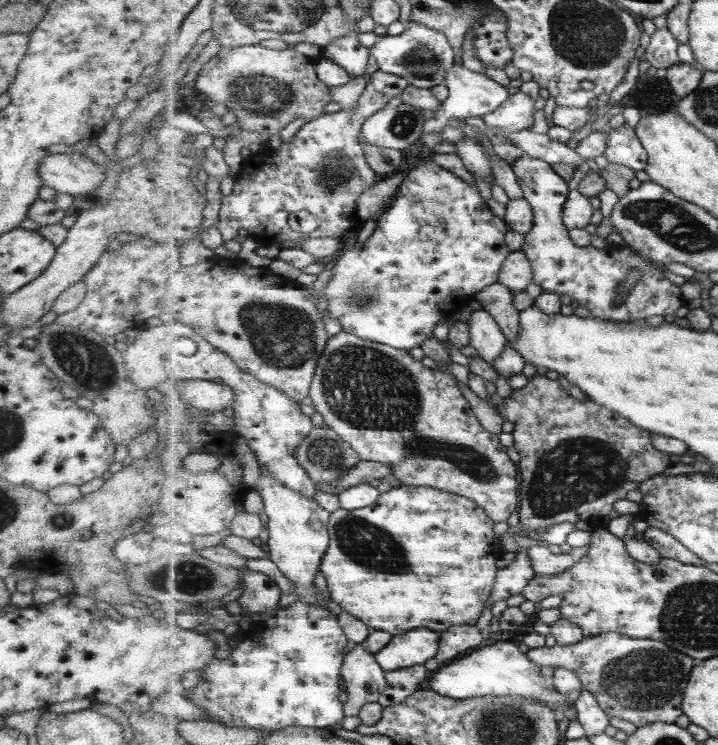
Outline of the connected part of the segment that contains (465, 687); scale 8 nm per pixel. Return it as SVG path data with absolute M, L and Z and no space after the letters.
M491 641L486 643L482 648L472 652L472 654L460 659L458 661L450 662L445 667L436 670L427 688L435 690L442 696L450 696L454 699L475 699L478 697L485 697L488 695L494 696L527 696L533 699L538 699L547 702L556 712L560 718L568 718L570 721L575 718L578 719L579 712L575 707L575 703L567 699L562 692L557 692L555 683L546 681L542 675L542 668L532 660L529 653L524 653L520 650L520 646L515 642Z

